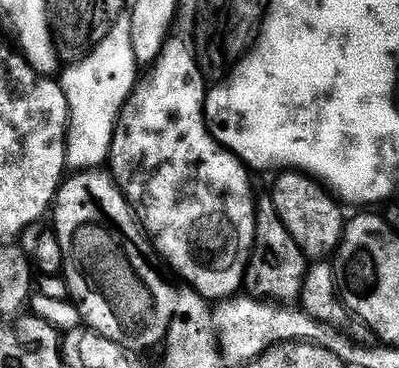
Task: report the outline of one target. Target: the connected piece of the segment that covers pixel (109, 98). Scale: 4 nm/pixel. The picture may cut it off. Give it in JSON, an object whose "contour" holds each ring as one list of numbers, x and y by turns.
{"contour":[[123,16,111,26,104,31,105,39,103,34,87,57,81,59,85,66,80,62,70,65,66,69,69,71,59,78,62,92,69,90,65,97,67,104,73,102,73,107,67,111,67,130,73,133,73,150,65,147,65,154,73,154,77,172,101,168,108,163,117,119,139,81,139,65,132,51,131,18]]}

